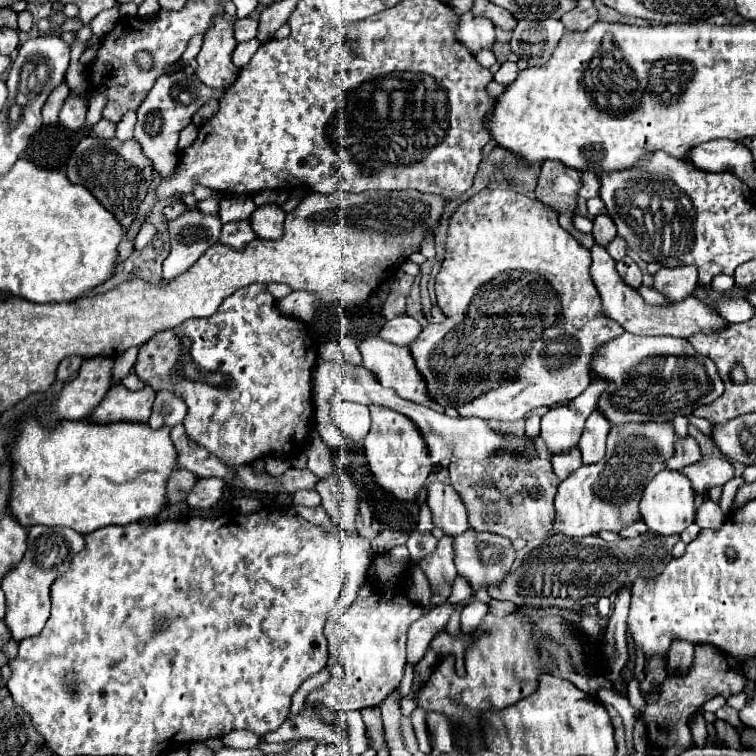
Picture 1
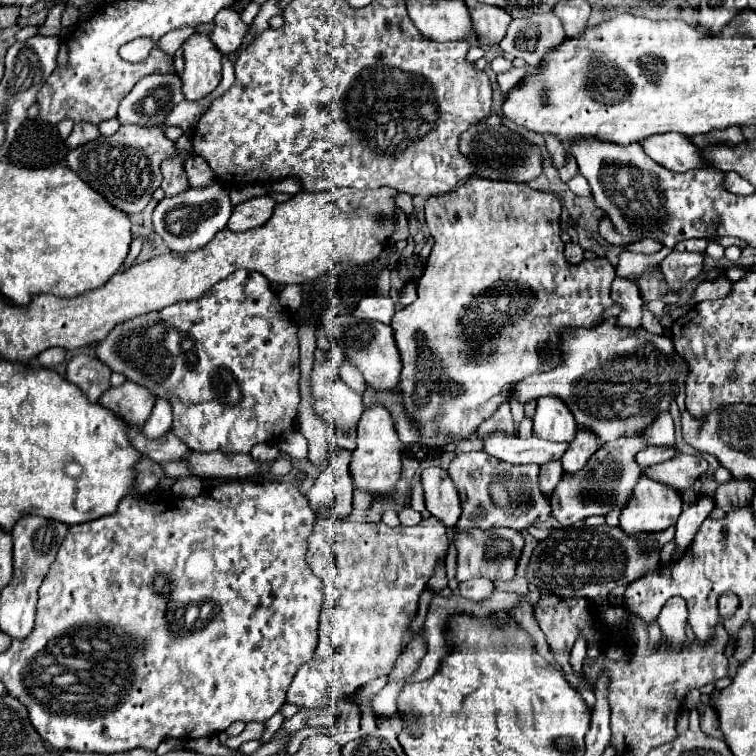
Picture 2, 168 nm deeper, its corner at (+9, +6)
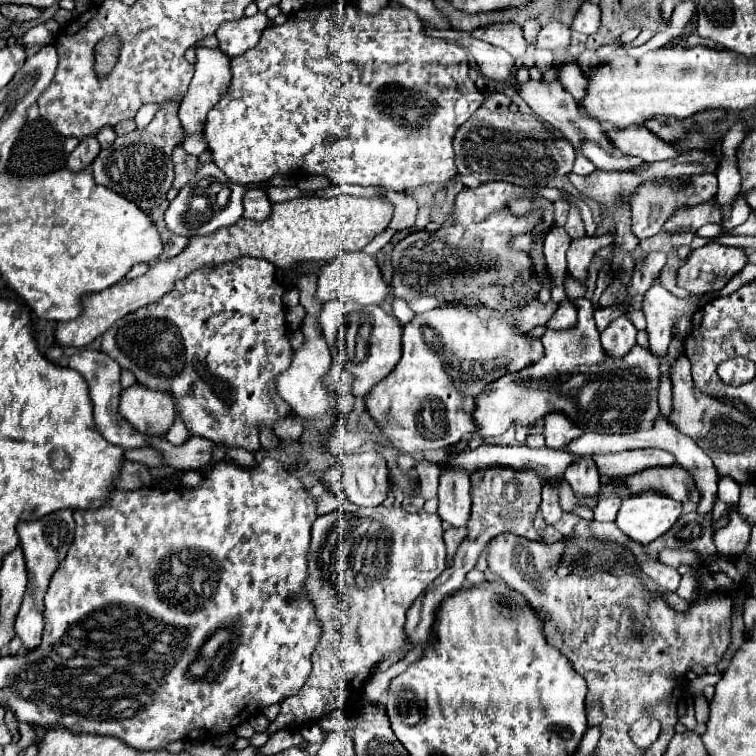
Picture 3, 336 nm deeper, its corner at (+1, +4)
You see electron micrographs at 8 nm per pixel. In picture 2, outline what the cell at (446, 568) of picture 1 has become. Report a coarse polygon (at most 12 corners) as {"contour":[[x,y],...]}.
{"contour":[[317,519],[319,643],[287,703],[387,677],[449,549],[439,519]]}

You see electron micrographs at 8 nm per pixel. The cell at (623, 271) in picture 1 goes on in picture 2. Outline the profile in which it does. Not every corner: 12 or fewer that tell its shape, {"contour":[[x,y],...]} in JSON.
{"contour":[[615,277],[611,299],[623,305],[619,325],[641,325],[641,293],[633,279]]}

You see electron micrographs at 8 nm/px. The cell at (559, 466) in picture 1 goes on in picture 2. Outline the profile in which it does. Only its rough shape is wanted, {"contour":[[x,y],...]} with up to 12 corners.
{"contour":[[561,461],[541,465],[541,489],[549,495],[563,475]]}

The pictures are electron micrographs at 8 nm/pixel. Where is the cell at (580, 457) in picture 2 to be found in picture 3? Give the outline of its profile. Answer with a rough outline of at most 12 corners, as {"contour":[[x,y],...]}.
{"contour":[[591,459],[571,465],[565,481],[579,499],[595,497],[601,487]]}

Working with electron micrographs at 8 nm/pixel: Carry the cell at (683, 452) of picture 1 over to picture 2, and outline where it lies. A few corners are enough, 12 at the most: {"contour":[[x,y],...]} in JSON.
{"contour":[[647,447],[637,453],[641,469],[669,461],[675,447]]}

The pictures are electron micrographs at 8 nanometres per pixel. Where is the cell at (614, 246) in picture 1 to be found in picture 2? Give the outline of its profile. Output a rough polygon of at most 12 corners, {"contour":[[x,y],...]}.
{"contour":[[653,239],[623,245],[631,253],[657,253],[663,245]]}

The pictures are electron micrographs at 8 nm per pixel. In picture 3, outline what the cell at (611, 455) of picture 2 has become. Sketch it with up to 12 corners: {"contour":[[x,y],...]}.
{"contour":[[557,479],[559,505],[571,511],[577,505],[593,507],[595,499],[577,499],[565,483]]}

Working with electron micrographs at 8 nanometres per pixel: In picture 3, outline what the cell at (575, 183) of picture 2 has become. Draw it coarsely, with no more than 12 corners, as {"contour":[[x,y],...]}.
{"contour":[[579,153],[575,155],[573,171],[577,175],[587,175],[593,163]]}

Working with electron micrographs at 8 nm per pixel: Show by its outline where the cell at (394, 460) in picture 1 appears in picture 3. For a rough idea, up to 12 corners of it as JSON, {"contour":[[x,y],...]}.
{"contour":[[375,451],[339,457],[321,477],[337,497],[375,507],[389,467]]}

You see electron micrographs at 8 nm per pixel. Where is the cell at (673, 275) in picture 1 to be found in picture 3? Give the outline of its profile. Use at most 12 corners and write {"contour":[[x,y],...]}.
{"contour":[[705,245],[677,273],[687,293],[723,289],[747,265],[741,247]]}

